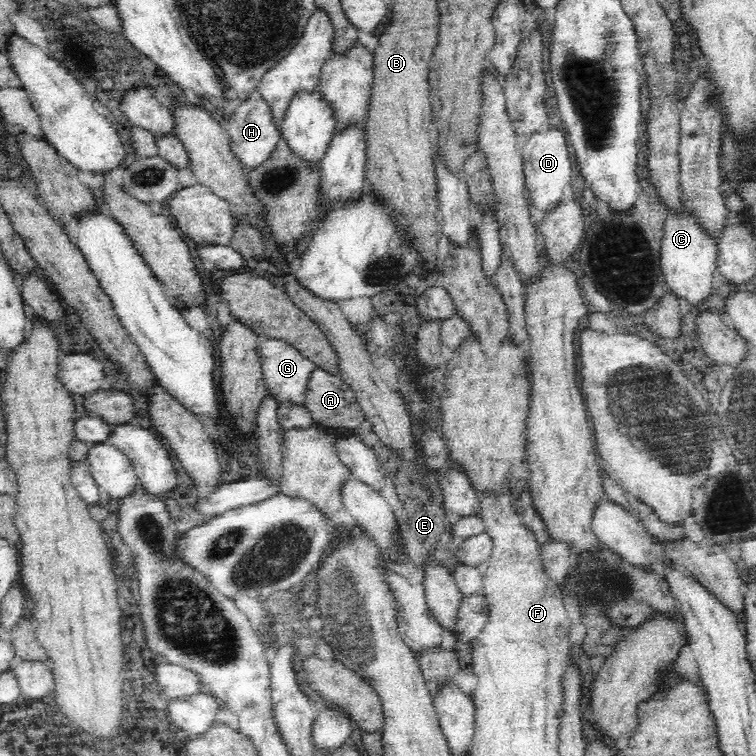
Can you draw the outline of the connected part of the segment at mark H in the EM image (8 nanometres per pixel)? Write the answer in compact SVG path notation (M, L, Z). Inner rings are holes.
M264 98L243 100L234 112L234 117L226 120L223 125L230 136L232 149L236 151L236 155L240 157L240 161L246 165L246 168L252 170L255 166L262 164L270 156L270 152L276 148L283 134L281 126L277 124L272 107Z

